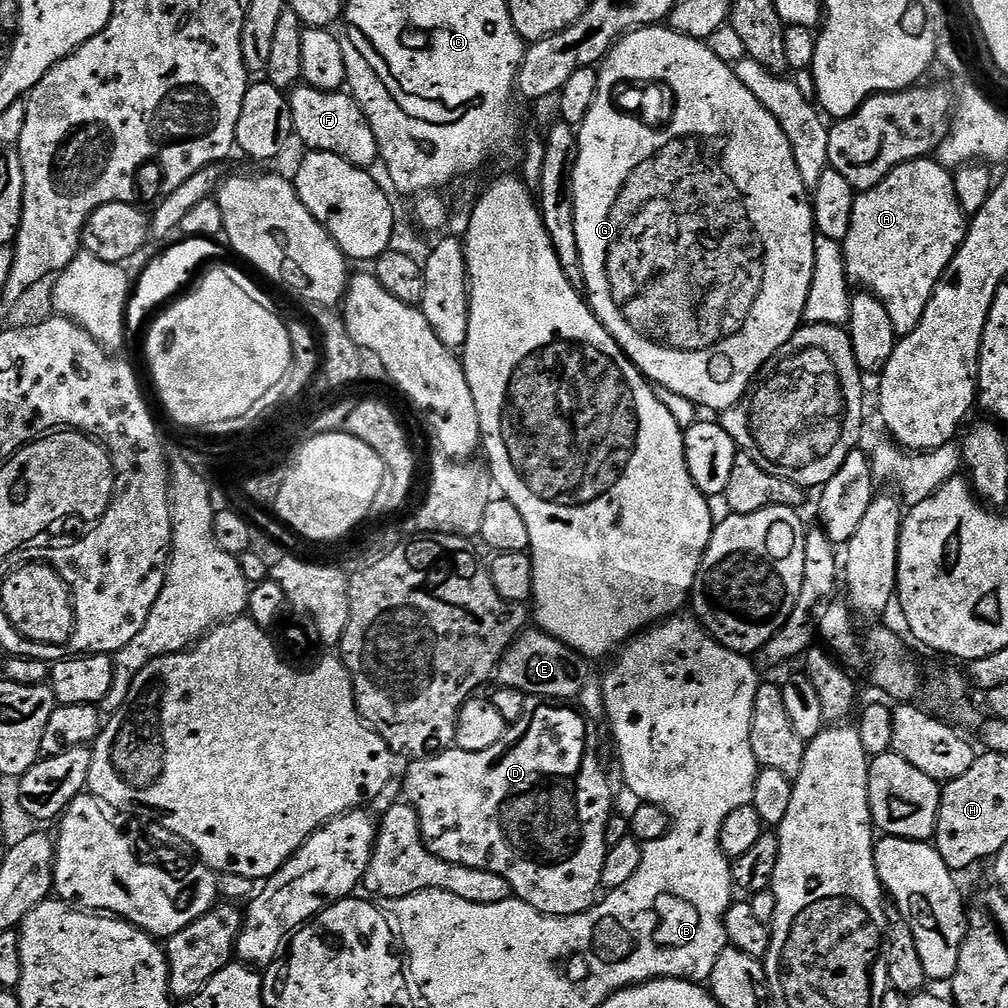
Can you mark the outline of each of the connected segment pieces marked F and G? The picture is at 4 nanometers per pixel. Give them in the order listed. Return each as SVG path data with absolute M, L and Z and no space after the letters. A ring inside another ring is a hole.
M307 86L291 89L292 130L295 139L305 144L305 149L313 152L338 154L354 166L371 169L380 158L378 142L370 122L365 118L360 104L347 91L323 92Z
M669 26L640 28L637 32L628 32L608 51L602 61L599 73L600 81L598 82L598 94L594 98L594 106L590 106L590 114L586 114L586 118L578 126L578 162L574 166L574 226L578 230L578 254L582 258L583 291L586 293L588 307L592 309L594 315L604 324L604 329L616 339L618 346L632 359L636 369L648 381L661 389L664 387L666 391L673 392L674 395L681 396L684 400L689 400L692 404L713 408L713 413L719 414L727 408L735 406L746 395L753 387L754 381L761 375L765 365L779 353L780 347L794 335L796 329L801 327L806 298L810 294L810 282L814 278L814 250L818 235L816 223L813 220L813 201L810 199L810 189L802 182L802 174L798 174L792 147L786 134L782 134L782 126L778 126L774 114L770 114L770 110L766 110L766 106L762 106L762 102L758 102L758 98L754 98L754 94L750 94L750 90L746 90L746 86L742 86L742 82L738 82L735 67L729 61L720 58L705 41L684 36ZM636 76L664 76L664 80L672 80L672 84L676 84L676 92L680 92L680 116L676 116L676 124L672 124L672 128L668 128L668 132L648 132L648 128L640 128L640 124L632 124L632 120L620 120L620 116L616 116L616 112L612 112L612 108L608 108L608 88L612 88L612 84L616 84L616 80L636 80Z

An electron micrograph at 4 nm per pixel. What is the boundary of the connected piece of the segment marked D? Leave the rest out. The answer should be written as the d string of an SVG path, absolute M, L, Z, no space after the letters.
M529 696L528 705L526 710L522 714L522 718L518 723L511 725L508 729L508 733L502 738L502 742L497 742L495 746L490 746L490 750L485 752L467 752L458 747L447 748L444 752L438 752L435 756L427 757L423 760L413 760L407 765L408 773L402 776L404 781L404 795L403 799L415 810L416 817L420 823L420 833L424 839L424 845L426 850L430 850L430 854L434 854L434 858L442 858L442 862L450 862L451 864L457 864L458 866L466 866L467 868L473 868L474 870L490 870L490 874L498 874L502 878L506 878L506 882L510 882L512 887L512 894L515 899L526 902L530 906L534 906L534 910L538 910L542 914L547 916L573 916L574 914L582 914L587 908L592 907L597 903L598 895L596 891L601 891L602 888L602 866L606 862L608 857L608 843L606 842L606 822L609 816L613 815L614 808L612 808L612 788L608 785L608 776L604 773L604 768L600 765L600 756L596 751L599 750L600 744L592 737L592 729L588 720L585 719L583 713L579 707L573 706L571 703L562 700L550 700L542 696Z

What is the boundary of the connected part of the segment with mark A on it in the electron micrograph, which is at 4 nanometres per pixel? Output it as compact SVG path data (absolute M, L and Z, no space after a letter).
M925 158L923 160L911 160L905 164L899 164L894 171L886 177L882 182L878 182L878 186L874 186L869 192L861 192L855 197L853 202L853 212L850 218L849 233L846 234L842 241L844 249L844 265L848 271L848 279L853 285L859 286L861 289L867 290L873 296L877 296L886 306L886 310L890 314L890 318L896 327L897 337L903 338L909 336L911 332L918 326L918 322L922 322L922 314L926 310L926 306L930 302L930 298L936 289L936 283L942 278L942 274L946 270L946 266L950 266L950 262L954 258L954 254L960 249L960 243L964 241L966 231L966 217L962 206L956 197L954 190L954 182L952 181L953 173L949 171L945 165L941 164L939 159Z

